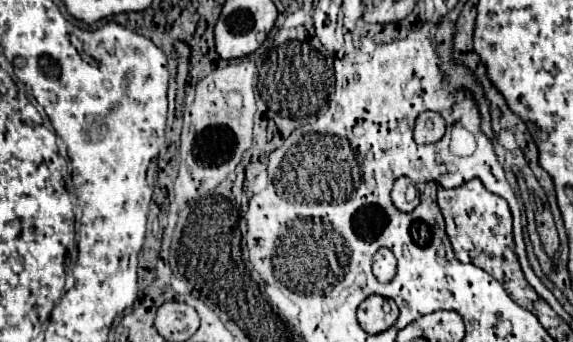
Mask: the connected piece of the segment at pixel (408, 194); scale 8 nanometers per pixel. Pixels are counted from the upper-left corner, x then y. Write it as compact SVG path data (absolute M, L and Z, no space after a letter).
M399 177L393 185L393 191L391 191L391 199L393 199L393 205L403 211L403 213L409 213L413 211L417 205L419 205L419 193L417 193L417 185L409 179L409 177Z

